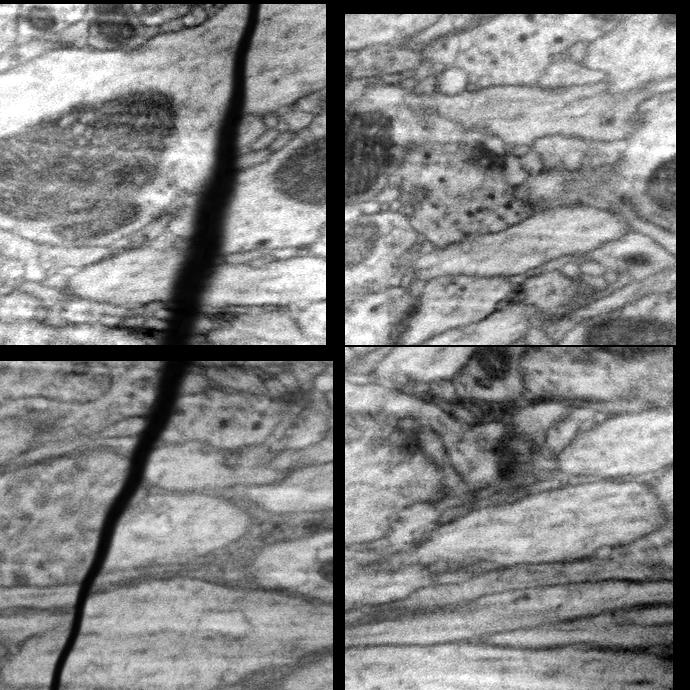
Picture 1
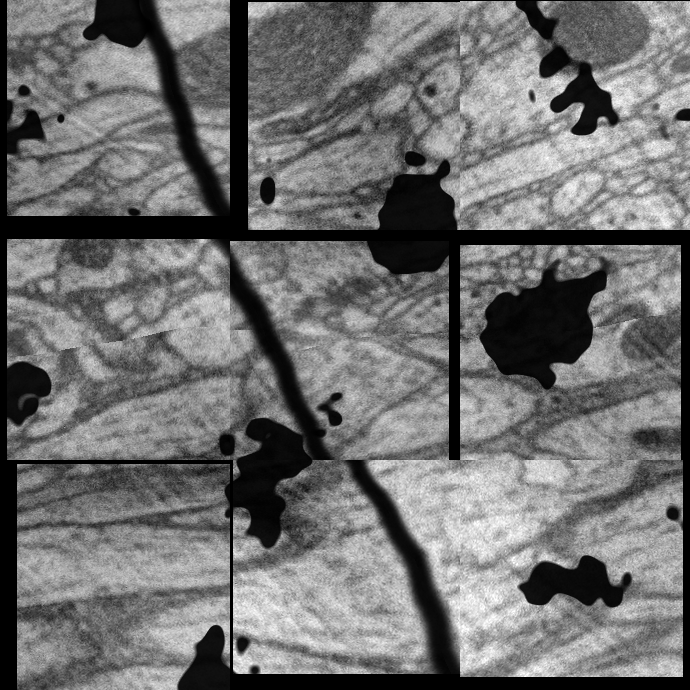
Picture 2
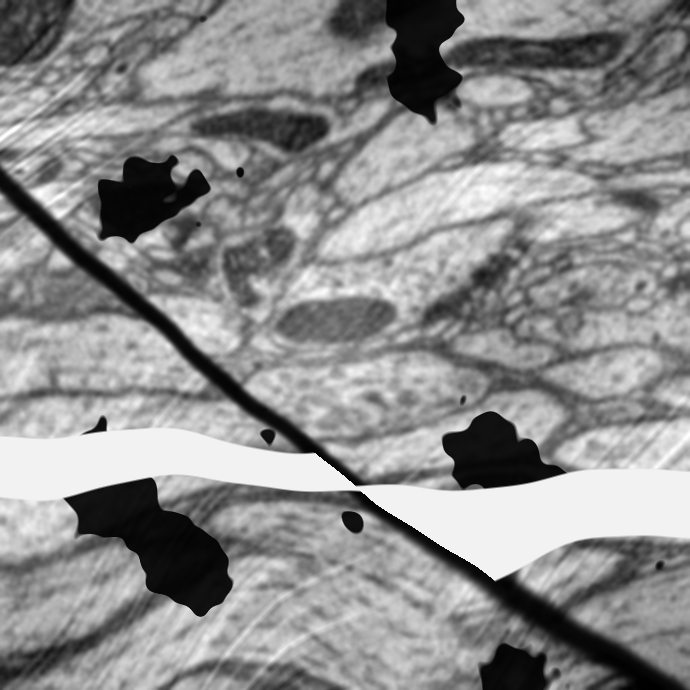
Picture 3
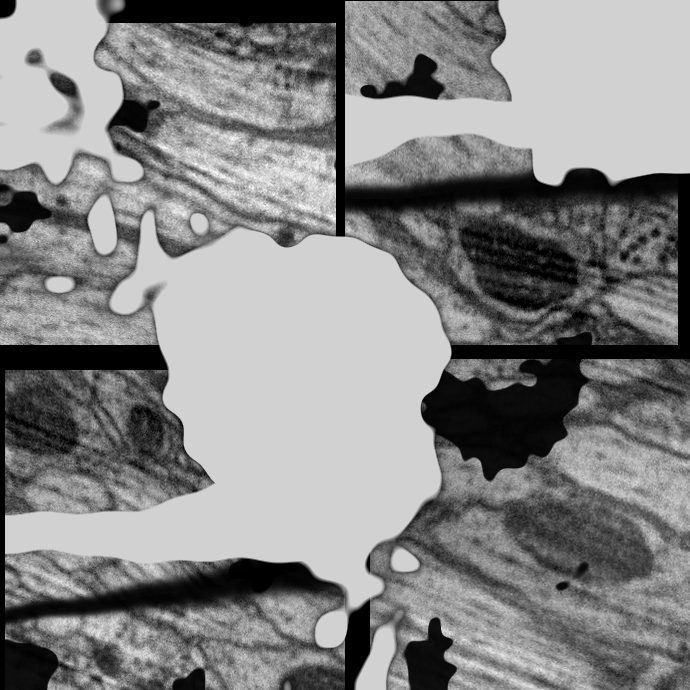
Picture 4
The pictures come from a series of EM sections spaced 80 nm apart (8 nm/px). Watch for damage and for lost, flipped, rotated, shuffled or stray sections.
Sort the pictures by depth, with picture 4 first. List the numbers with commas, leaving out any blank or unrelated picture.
4, 3, 2, 1

